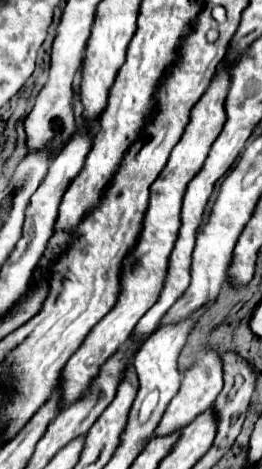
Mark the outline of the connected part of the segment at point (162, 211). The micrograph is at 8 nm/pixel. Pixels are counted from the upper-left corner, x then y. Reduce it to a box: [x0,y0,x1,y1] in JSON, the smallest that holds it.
[62,56,234,406]

